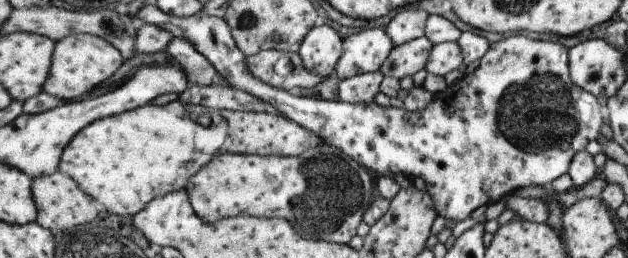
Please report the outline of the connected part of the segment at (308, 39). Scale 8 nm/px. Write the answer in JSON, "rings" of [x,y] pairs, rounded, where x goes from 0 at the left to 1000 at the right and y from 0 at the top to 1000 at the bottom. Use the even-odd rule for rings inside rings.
{"rings":[[[506,85],[482,143],[473,213],[490,275],[521,298],[543,221],[545,151],[522,97]]]}

